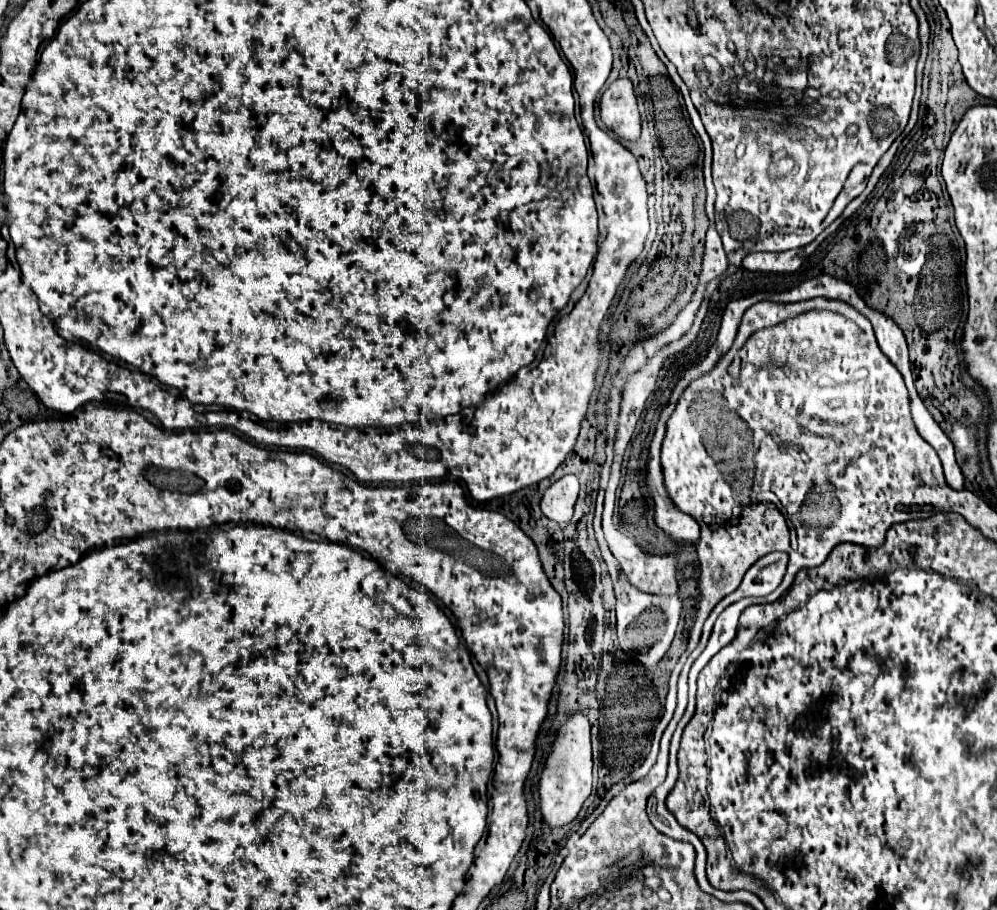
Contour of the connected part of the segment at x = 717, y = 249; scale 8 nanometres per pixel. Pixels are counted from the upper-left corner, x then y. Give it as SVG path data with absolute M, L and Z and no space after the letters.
M711 221L711 227L707 231L707 241L705 241L705 259L703 259L703 271L699 275L697 293L703 295L709 281L715 277L721 277L727 271L727 267L729 267L729 261L727 261L727 255L723 251L721 237L715 229L715 221Z

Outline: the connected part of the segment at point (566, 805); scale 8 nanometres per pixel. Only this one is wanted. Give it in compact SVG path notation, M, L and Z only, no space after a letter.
M575 711L557 729L551 753L545 761L545 767L537 785L541 815L547 827L563 827L579 815L585 799L591 795L591 767L593 767L593 761L591 761L587 713Z

